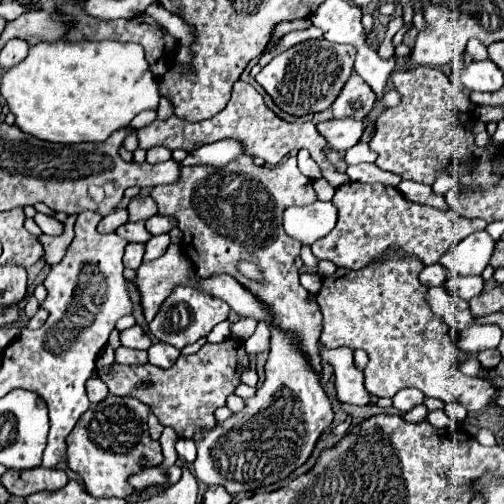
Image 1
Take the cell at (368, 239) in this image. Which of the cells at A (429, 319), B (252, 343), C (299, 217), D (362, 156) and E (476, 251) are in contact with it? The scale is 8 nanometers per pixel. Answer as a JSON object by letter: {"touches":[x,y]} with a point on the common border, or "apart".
{"A":{"touches":[406,256]},"B":"apart","C":{"touches":[332,227]},"D":"apart","E":{"touches":[459,241]}}

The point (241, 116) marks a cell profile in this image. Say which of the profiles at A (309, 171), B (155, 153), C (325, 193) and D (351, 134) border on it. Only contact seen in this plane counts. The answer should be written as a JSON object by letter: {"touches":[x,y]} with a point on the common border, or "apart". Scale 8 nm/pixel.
{"A":{"touches":[314,160]},"B":{"touches":[160,145]},"C":{"touches":[328,183]},"D":{"touches":[321,135]}}

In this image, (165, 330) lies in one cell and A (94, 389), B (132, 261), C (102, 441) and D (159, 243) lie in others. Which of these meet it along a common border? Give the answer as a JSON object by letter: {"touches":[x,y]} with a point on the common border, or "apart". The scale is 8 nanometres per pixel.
{"A":"apart","B":"apart","C":"apart","D":"apart"}

